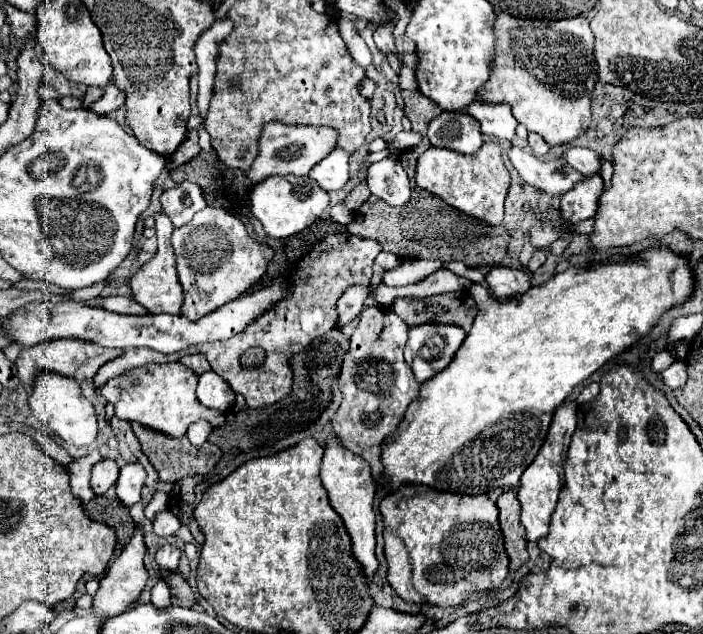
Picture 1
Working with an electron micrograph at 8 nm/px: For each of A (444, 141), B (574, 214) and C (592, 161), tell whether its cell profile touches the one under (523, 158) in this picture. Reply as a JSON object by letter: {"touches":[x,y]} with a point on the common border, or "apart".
{"A":"apart","B":{"touches":[571,188]},"C":{"touches":[570,166]}}

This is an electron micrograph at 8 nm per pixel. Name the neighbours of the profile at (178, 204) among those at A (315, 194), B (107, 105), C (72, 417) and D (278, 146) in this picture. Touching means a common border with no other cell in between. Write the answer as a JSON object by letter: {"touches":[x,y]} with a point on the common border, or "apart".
{"A":"apart","B":"apart","C":"apart","D":"apart"}

